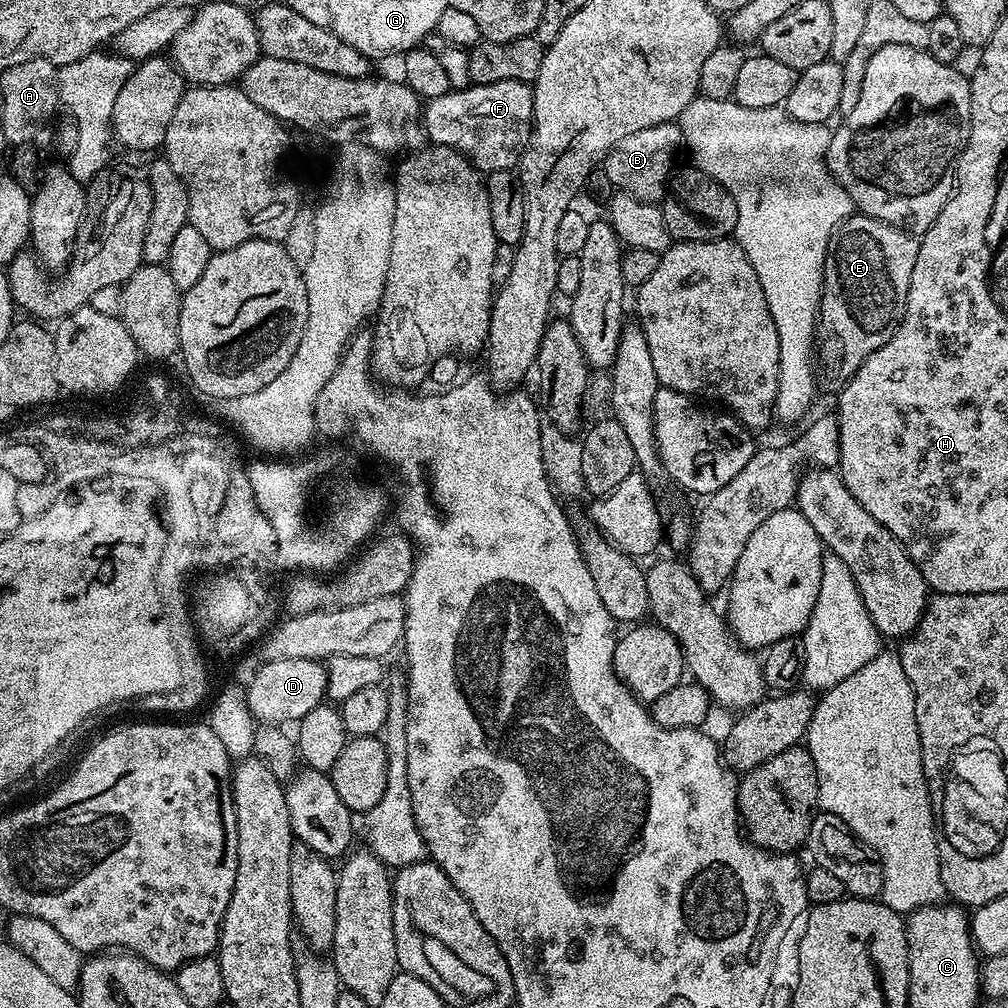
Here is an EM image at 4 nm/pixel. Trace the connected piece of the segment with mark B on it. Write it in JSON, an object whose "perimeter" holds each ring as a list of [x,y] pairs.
{"perimeter":[[[679,123],[659,124],[635,134],[626,134],[602,161],[602,171],[610,178],[613,189],[634,194],[639,200],[660,202],[665,199],[674,175],[676,151],[681,151]]]}

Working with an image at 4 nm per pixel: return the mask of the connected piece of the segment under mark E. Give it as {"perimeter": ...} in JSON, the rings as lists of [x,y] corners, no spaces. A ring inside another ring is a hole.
{"perimeter":[[[853,214],[844,221],[836,230],[836,235],[832,237],[832,243],[828,245],[828,257],[824,263],[824,293],[820,296],[820,318],[818,321],[818,364],[824,372],[832,380],[840,380],[846,382],[858,370],[858,366],[862,366],[862,362],[866,362],[866,358],[870,354],[874,354],[874,350],[878,350],[882,346],[886,346],[886,342],[890,342],[890,338],[898,330],[898,326],[904,317],[906,310],[906,298],[910,294],[910,278],[914,274],[914,262],[918,262],[918,250],[920,249],[919,239],[911,232],[905,232],[902,228],[895,228],[893,224],[887,224],[881,220],[875,220],[873,216],[863,214]]]}

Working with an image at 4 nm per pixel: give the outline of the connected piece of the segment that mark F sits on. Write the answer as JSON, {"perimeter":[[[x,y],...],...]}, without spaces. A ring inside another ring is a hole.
{"perimeter":[[[507,80],[493,84],[472,84],[469,87],[442,94],[442,98],[427,101],[422,108],[422,132],[428,135],[433,145],[452,148],[459,152],[477,172],[491,174],[506,172],[519,165],[528,138],[532,134],[532,84],[523,80]]]}

